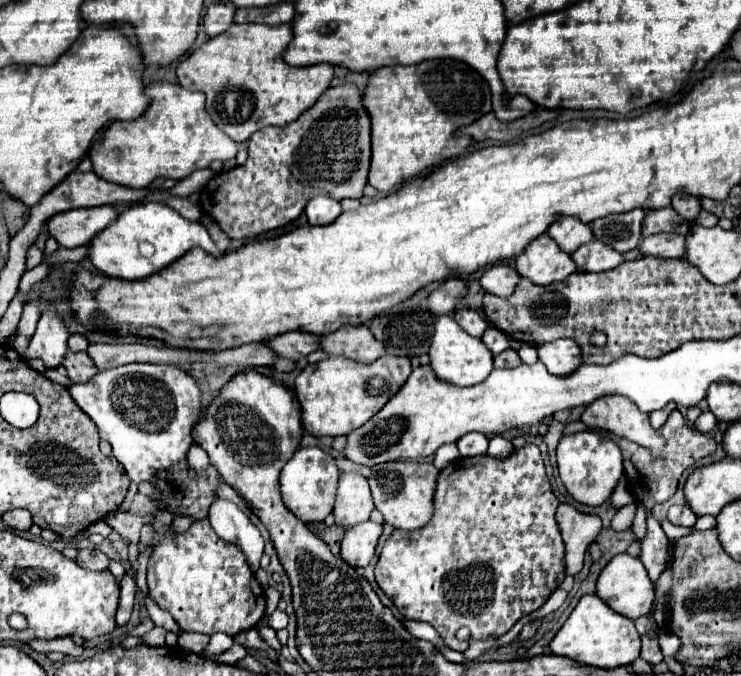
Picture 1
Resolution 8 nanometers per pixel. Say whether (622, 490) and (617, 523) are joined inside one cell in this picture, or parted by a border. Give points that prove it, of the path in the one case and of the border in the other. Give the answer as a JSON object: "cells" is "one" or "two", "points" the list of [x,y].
{"cells":"two","points":[[618,509],[622,508],[622,506],[625,506],[626,504],[631,503],[631,501],[638,502]]}

